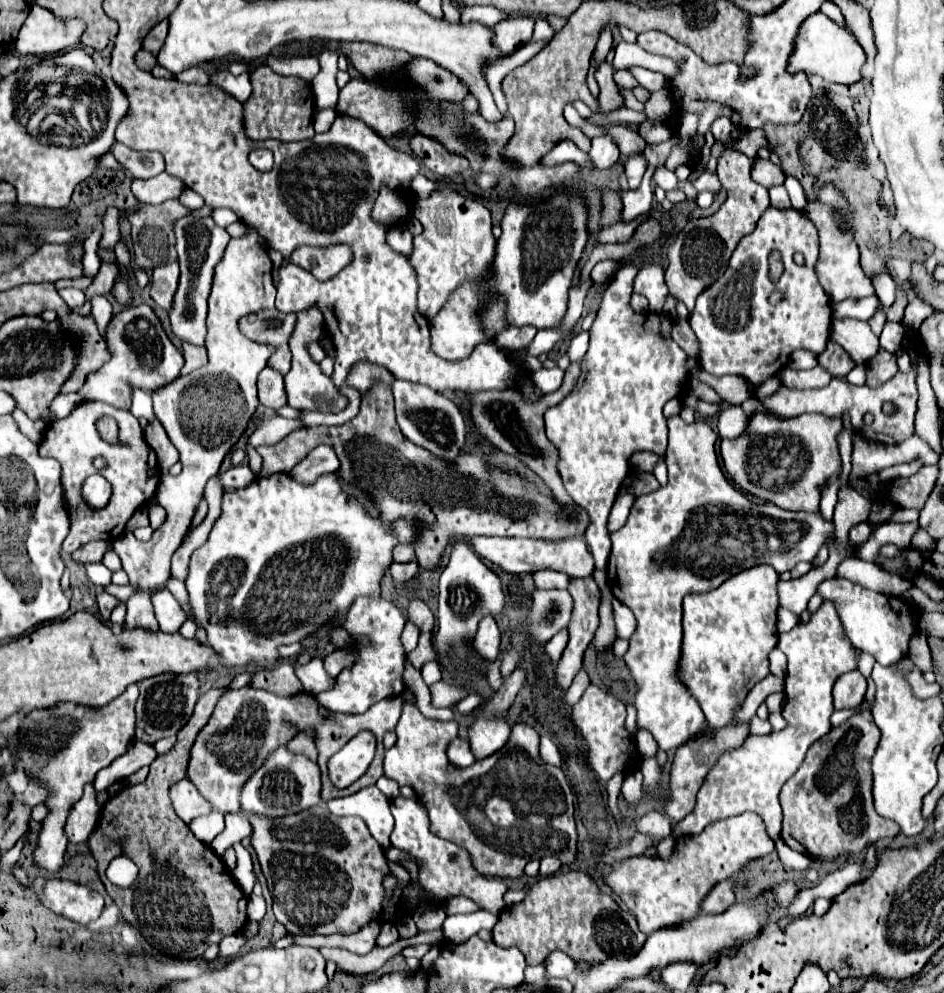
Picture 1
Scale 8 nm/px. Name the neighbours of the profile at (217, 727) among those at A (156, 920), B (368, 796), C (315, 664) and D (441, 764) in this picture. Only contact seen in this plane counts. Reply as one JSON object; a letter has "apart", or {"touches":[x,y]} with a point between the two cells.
{"A":{"touches":[199,730]},"B":{"touches":[343,795]},"C":{"touches":[310,692]},"D":{"touches":[400,716]}}

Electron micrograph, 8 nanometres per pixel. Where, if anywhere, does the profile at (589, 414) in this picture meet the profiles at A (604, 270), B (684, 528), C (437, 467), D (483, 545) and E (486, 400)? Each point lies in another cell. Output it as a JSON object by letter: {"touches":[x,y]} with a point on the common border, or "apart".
{"A":{"touches":[613,276]},"B":{"touches":[668,436]},"C":{"touches":[587,513]},"D":{"touches":[589,551]},"E":{"touches":[553,442]}}

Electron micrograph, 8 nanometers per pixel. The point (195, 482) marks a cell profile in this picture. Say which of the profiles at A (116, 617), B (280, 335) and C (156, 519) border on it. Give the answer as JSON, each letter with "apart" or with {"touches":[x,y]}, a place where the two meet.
{"A":{"touches":[125,614]},"B":{"touches":[248,337]},"C":{"touches":[166,514]}}

